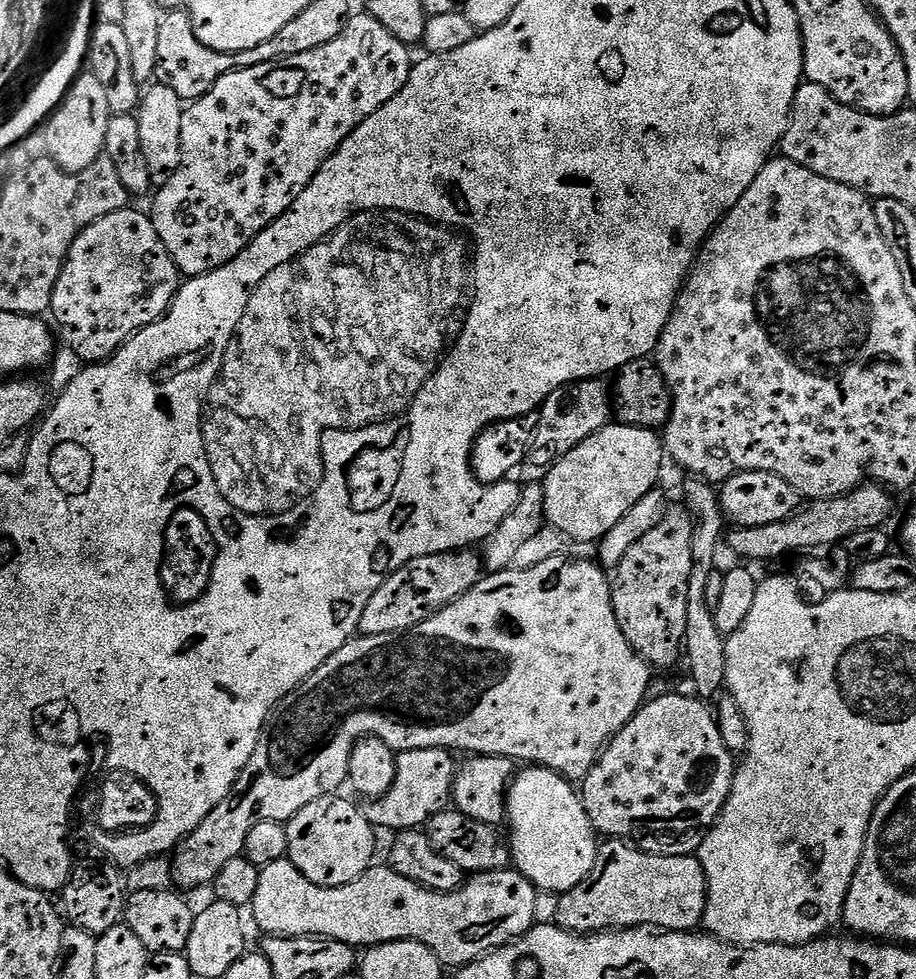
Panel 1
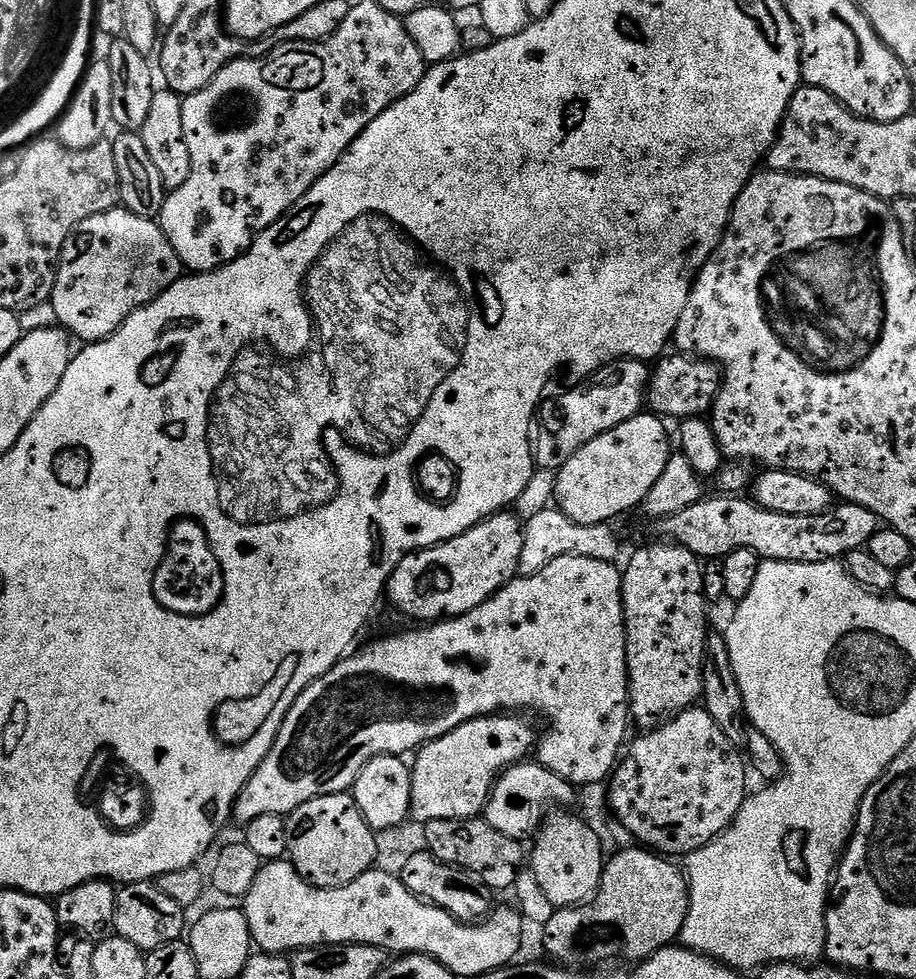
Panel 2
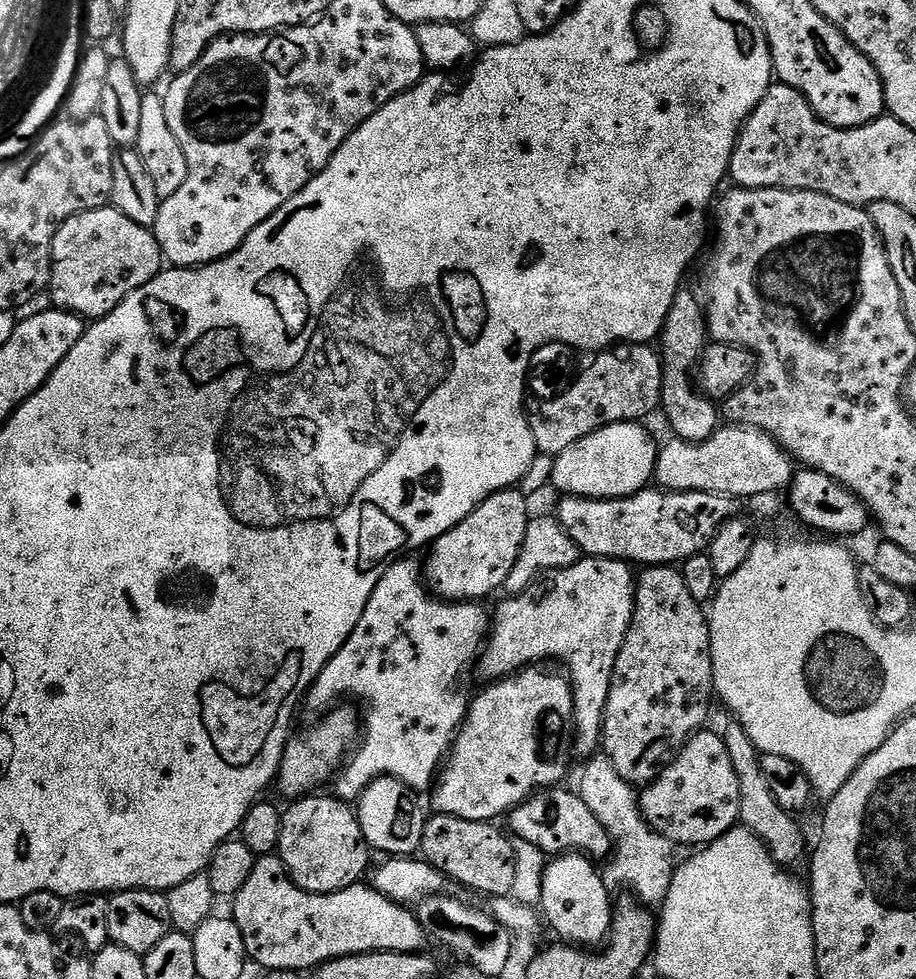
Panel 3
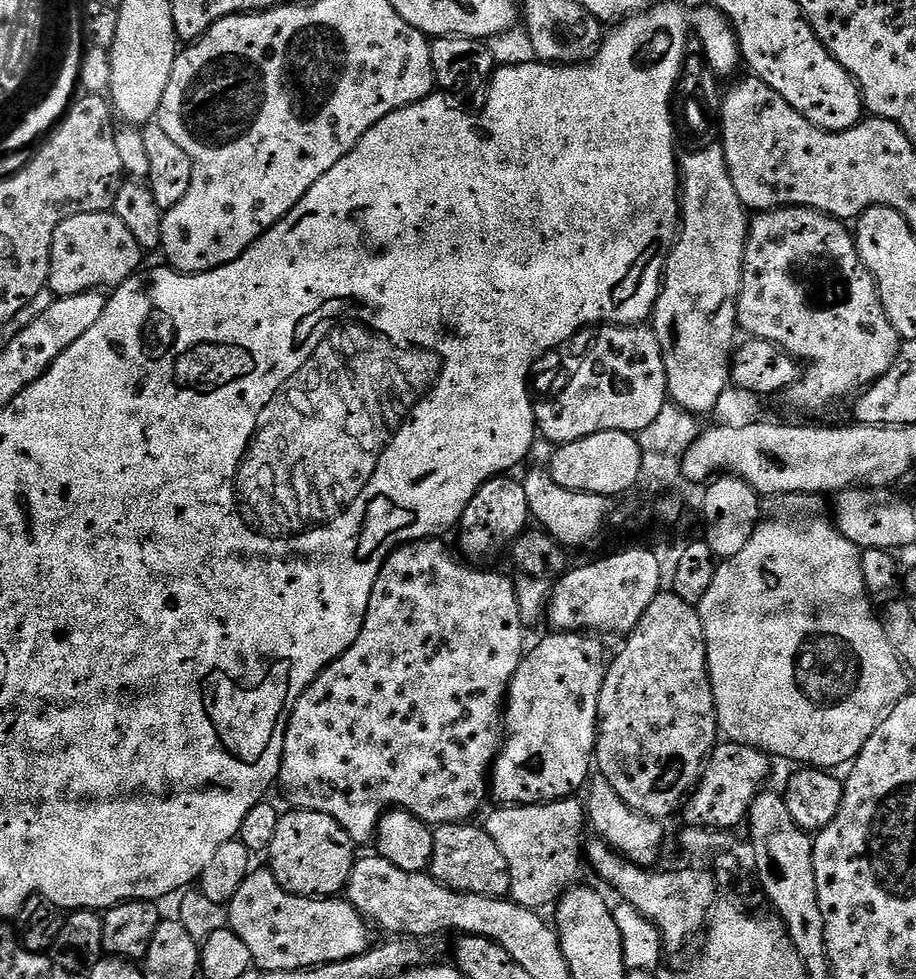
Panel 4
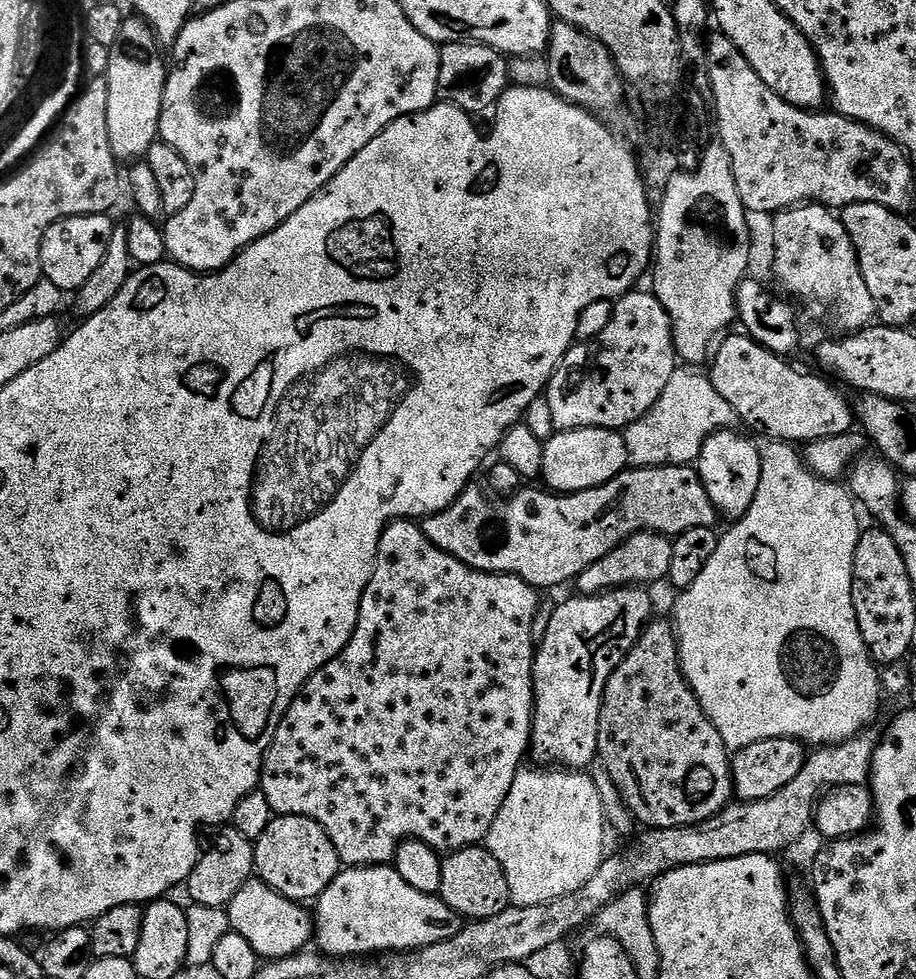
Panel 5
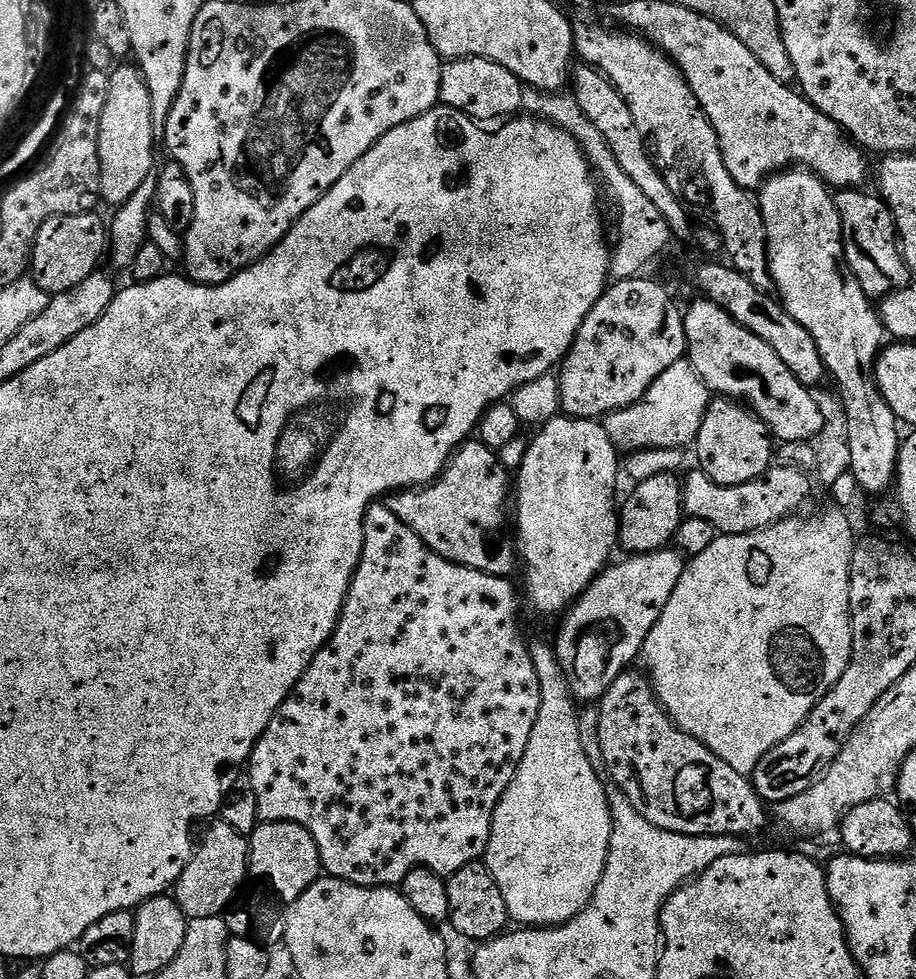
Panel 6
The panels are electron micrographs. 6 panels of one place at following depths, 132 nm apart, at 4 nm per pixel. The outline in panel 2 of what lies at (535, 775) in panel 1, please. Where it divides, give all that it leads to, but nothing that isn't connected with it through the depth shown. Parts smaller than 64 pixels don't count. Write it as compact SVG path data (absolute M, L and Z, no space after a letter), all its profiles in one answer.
M562 810L557 812L560 812L557 816L552 816L549 820L547 817L546 823L535 833L536 845L530 848L530 875L538 882L538 886L542 886L542 894L556 908L571 908L591 901L595 896L600 876L604 873L606 853L600 847L600 839L594 834L587 820L579 815L566 816Z

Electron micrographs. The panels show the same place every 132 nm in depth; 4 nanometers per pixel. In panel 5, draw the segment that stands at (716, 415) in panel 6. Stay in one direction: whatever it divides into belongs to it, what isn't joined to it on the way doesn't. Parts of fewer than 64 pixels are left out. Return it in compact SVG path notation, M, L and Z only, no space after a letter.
M736 430L716 432L706 438L694 467L717 513L721 517L729 516L732 522L741 520L750 510L754 494L758 494L758 482L762 482L760 448L752 445L746 437L739 436Z

